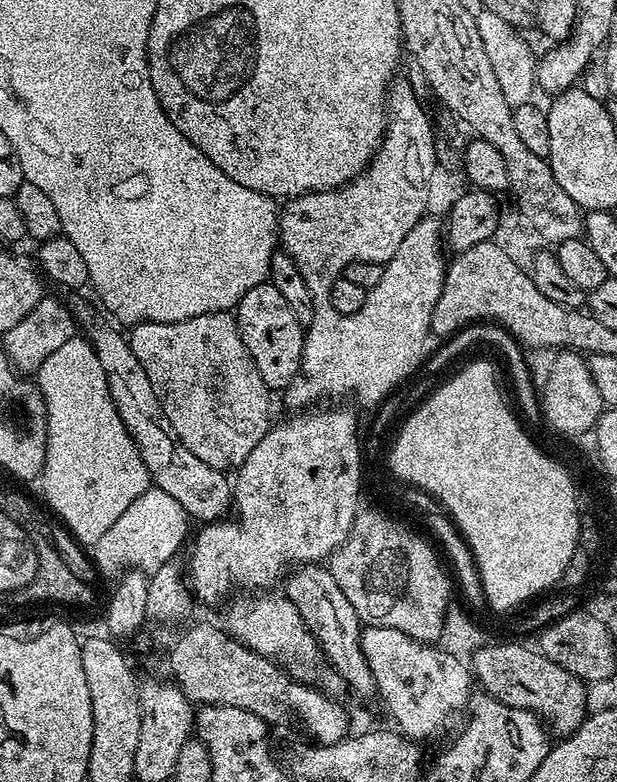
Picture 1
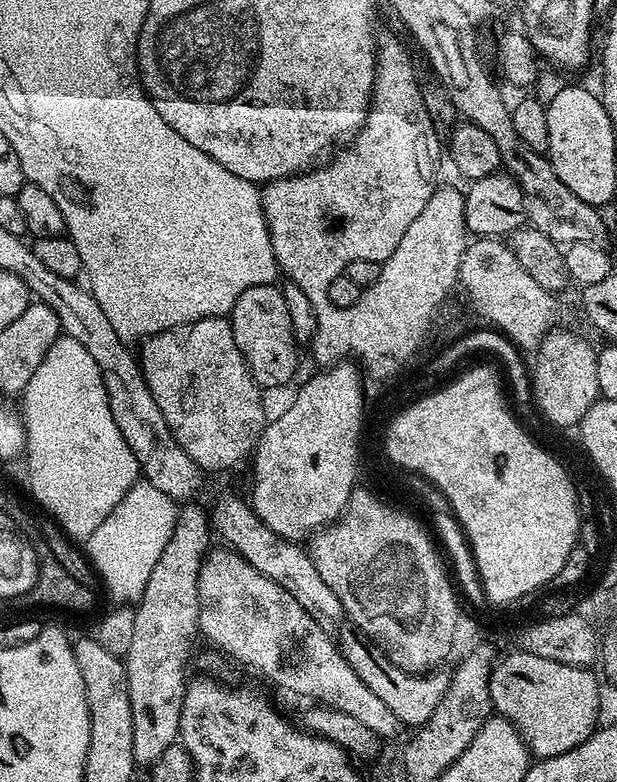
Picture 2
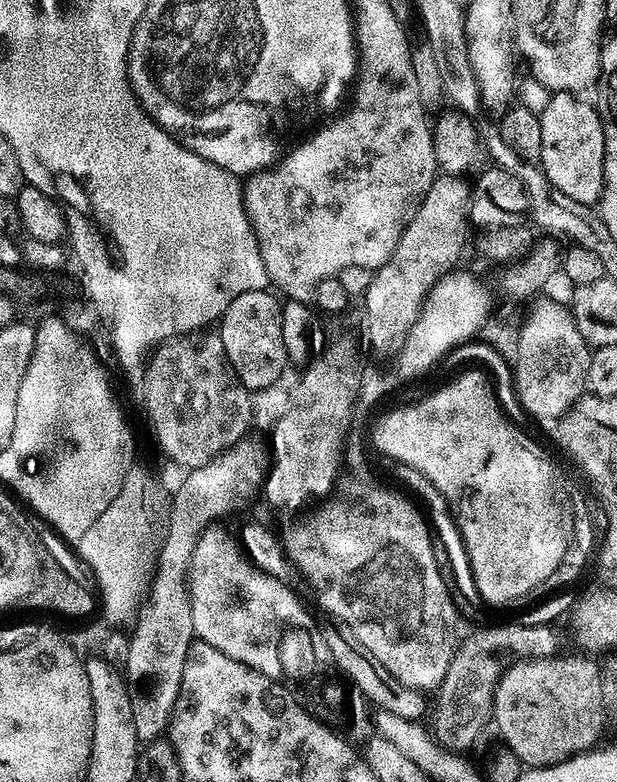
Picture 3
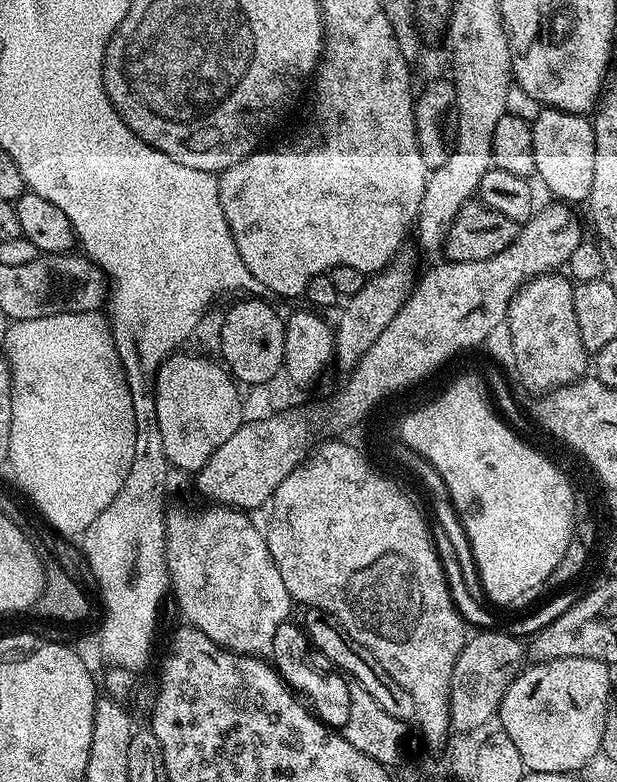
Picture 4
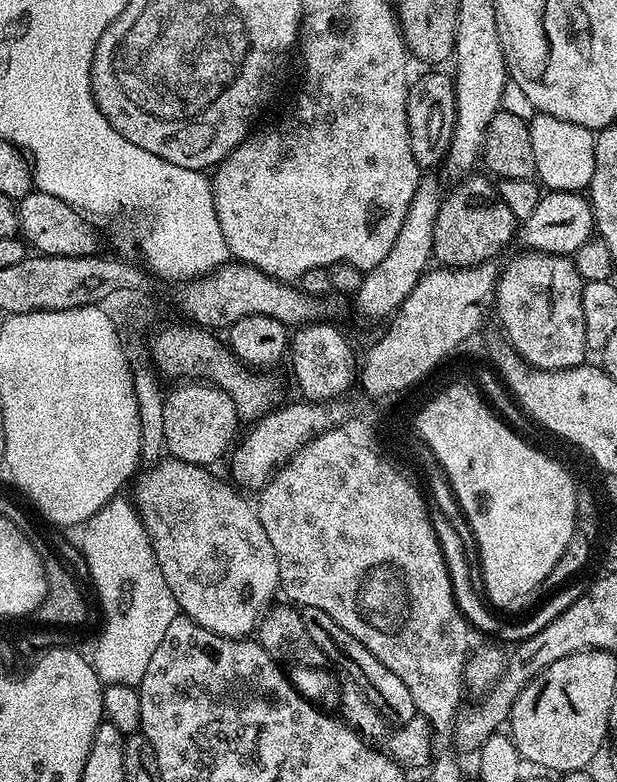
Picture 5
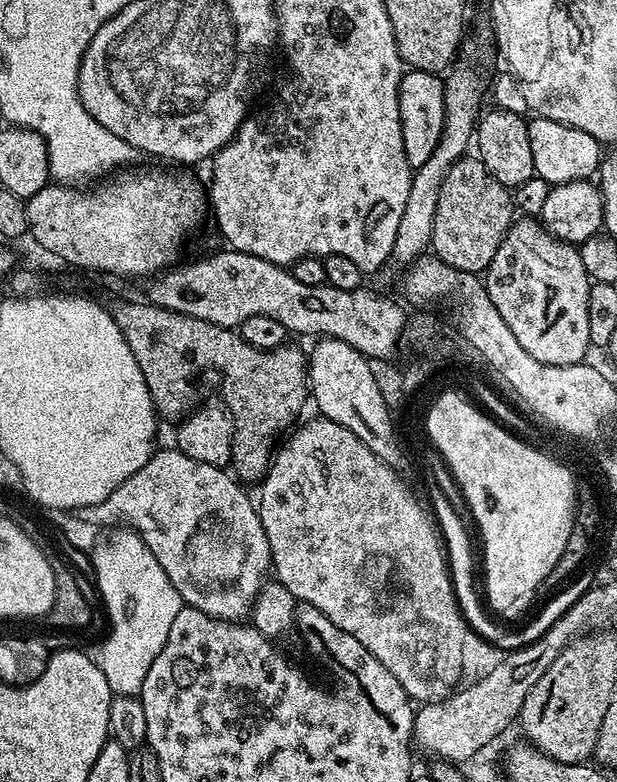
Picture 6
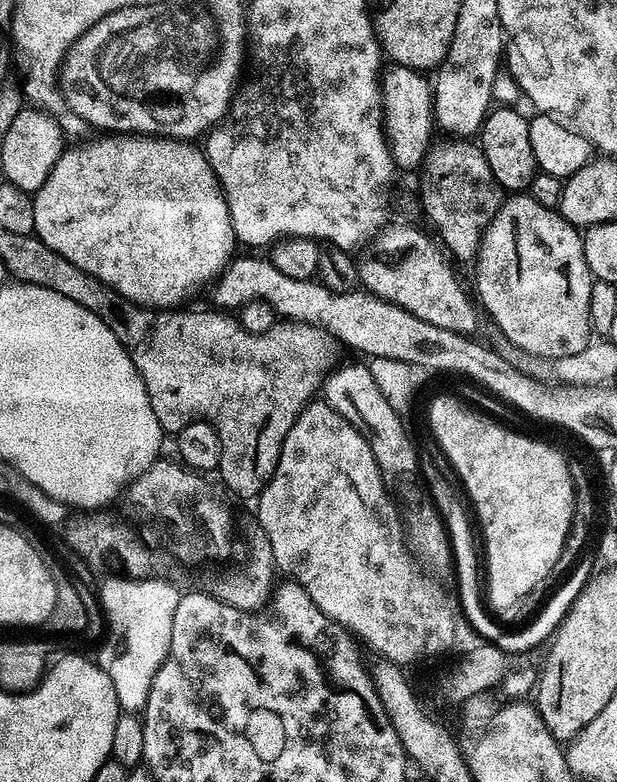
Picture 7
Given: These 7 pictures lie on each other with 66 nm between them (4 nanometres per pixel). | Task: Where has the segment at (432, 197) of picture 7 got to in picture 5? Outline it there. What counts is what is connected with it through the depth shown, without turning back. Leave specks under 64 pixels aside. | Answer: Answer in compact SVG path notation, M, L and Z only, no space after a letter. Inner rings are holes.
M476 175L461 179L457 183L460 185L441 199L438 218L434 222L432 254L445 268L473 268L495 261L495 256L517 235L516 216L504 203L498 202L494 184L491 184L493 181Z

